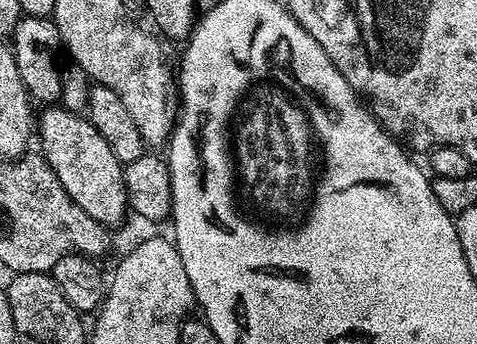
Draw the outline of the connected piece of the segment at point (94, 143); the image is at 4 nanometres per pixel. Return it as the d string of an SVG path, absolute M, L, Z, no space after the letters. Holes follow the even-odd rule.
M49 105L44 108L41 120L36 120L35 135L41 138L40 154L50 169L59 177L63 189L73 196L75 203L80 203L83 213L87 217L95 217L107 229L127 215L129 199L125 196L125 181L123 178L123 165L111 153L111 145L99 137L99 129L90 123L88 118L68 111L62 105ZM90 187L93 192L88 195L85 190ZM89 199L89 203L87 202Z

